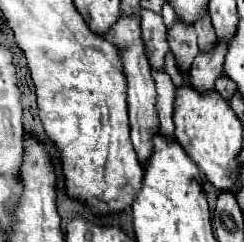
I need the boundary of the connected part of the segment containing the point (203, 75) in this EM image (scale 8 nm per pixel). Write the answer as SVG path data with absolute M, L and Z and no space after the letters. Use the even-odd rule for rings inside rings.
M217 42L217 48L213 52L199 52L195 58L191 70L189 70L189 84L199 90L207 92L213 90L215 78L223 74L223 54L227 52L227 46L223 42Z

